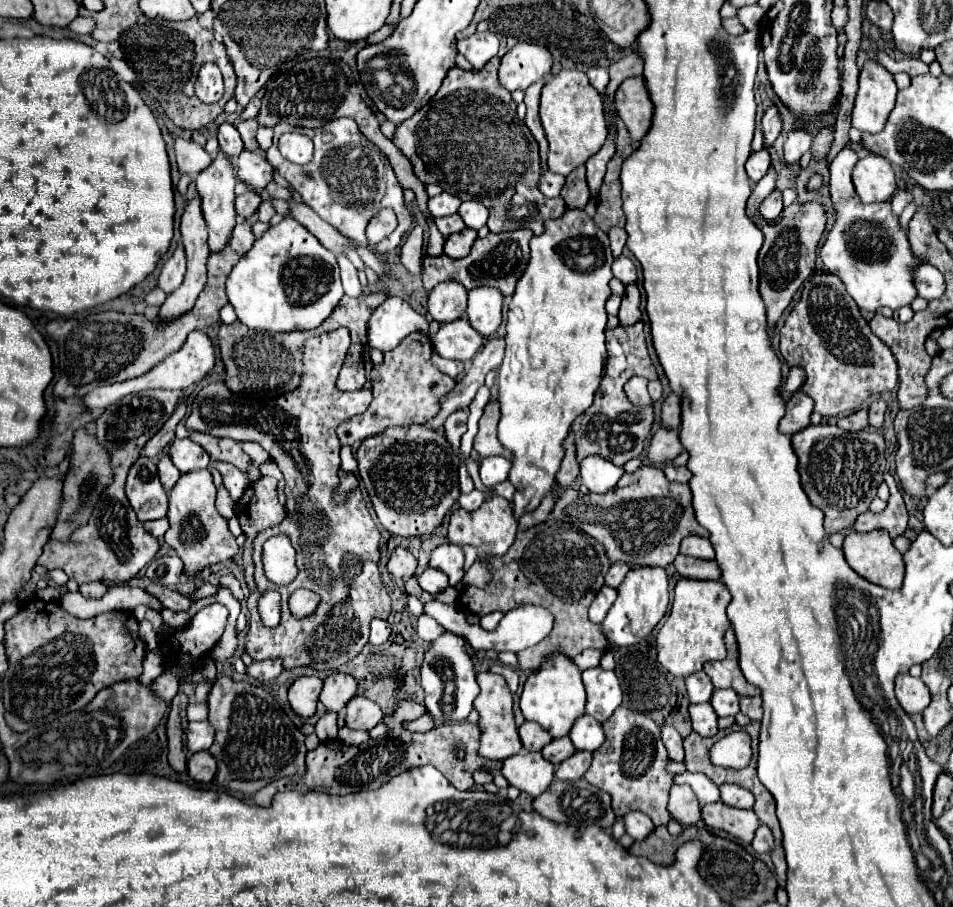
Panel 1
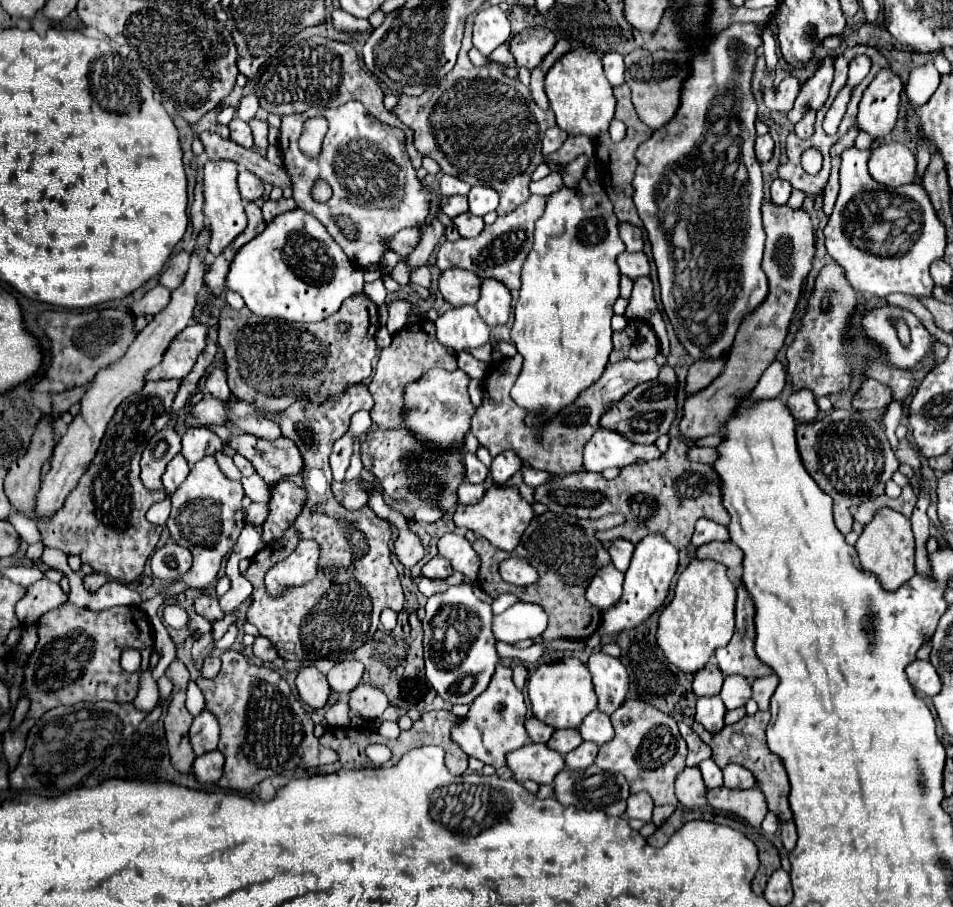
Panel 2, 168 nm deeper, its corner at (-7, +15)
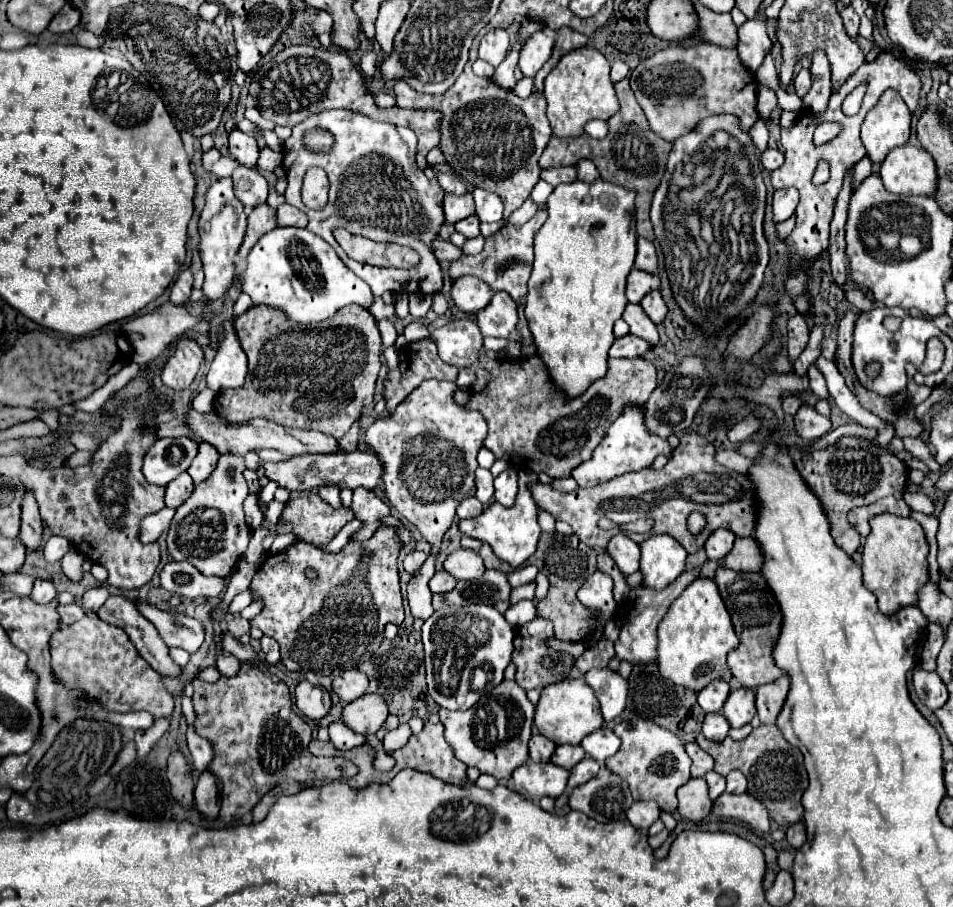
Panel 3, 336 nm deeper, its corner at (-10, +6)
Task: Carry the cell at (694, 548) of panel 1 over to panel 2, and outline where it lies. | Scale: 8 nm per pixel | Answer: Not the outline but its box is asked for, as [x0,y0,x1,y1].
[691,519,729,547]

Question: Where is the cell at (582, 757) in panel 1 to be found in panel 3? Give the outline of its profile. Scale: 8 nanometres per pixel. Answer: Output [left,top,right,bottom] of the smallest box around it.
[568,758,600,788]

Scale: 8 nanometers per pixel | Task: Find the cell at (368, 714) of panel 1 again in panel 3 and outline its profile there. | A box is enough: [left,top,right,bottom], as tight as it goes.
[342,694,388,734]

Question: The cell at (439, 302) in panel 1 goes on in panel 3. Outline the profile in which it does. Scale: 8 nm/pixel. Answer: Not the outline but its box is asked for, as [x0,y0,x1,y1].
[452,276,494,314]

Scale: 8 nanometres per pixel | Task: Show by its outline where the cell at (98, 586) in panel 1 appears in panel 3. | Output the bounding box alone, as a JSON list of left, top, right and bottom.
[80,588,110,612]

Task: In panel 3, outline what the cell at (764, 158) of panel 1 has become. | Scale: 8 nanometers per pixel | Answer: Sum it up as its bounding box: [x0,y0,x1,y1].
[762,148,784,170]

